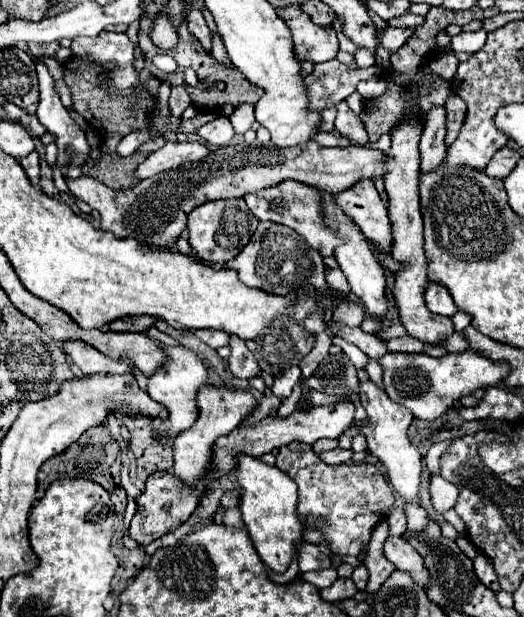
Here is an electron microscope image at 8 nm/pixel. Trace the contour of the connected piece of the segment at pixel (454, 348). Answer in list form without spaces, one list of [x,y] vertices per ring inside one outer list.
[[[453,333],[447,341],[439,343],[439,347],[445,347],[447,353],[463,353],[469,349],[469,343],[463,339],[461,333]]]

